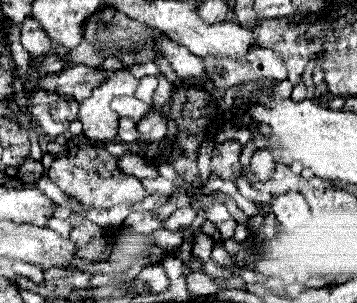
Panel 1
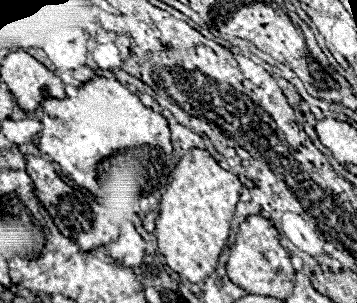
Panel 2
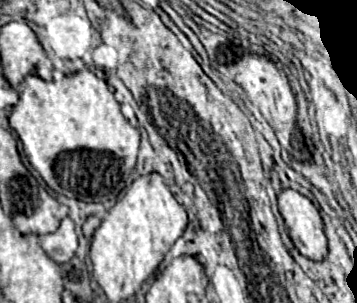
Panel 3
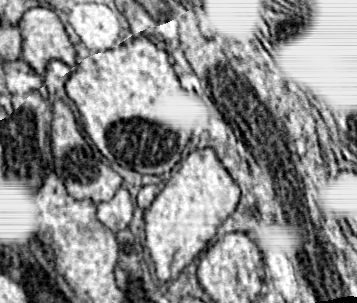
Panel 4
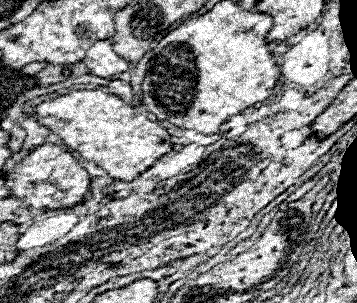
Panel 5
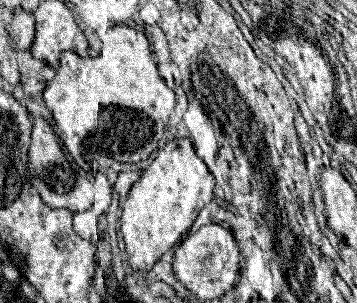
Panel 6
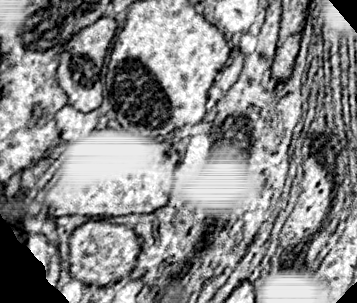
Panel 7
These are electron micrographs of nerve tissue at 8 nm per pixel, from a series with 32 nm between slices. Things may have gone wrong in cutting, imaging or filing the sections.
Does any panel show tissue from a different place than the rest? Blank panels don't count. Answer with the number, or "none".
1

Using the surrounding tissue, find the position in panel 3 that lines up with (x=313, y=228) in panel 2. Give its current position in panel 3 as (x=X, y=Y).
(x=241, y=287)

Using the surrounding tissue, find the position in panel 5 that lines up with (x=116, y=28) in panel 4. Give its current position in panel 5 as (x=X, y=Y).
(x=306, y=81)

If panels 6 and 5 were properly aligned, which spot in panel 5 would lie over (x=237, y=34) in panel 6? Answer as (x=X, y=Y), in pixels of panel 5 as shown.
(x=279, y=189)

